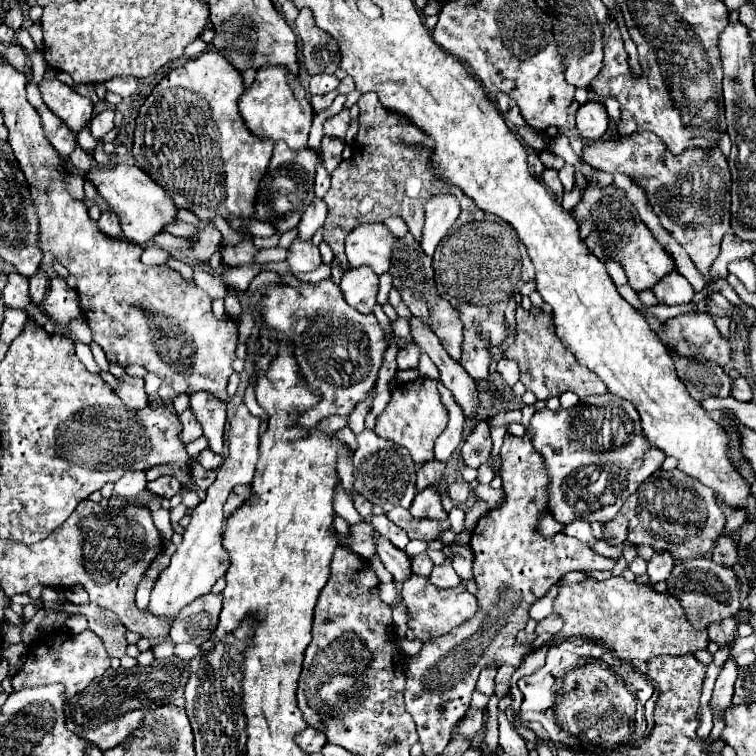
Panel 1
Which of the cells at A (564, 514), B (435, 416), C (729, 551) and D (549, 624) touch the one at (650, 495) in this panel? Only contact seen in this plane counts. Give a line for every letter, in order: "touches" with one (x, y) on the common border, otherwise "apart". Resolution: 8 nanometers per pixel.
A: touches (638, 488)
B: apart
C: touches (714, 544)
D: apart

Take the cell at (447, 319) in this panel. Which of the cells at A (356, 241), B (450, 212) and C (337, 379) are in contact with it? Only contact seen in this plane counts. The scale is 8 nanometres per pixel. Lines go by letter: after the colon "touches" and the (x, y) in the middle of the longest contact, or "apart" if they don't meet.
A: touches (391, 254)
B: touches (424, 251)
C: apart

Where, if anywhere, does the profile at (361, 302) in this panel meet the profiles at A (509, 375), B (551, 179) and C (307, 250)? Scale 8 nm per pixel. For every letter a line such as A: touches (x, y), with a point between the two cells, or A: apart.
A: apart
B: apart
C: apart

